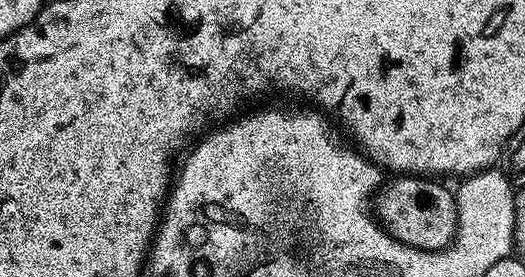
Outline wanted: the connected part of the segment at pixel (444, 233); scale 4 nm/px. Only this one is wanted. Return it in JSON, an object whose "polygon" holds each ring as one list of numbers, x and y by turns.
{"polygon":[[396,175,391,178,392,182,381,184,374,193,376,199,375,220,381,229,400,243,410,247,425,249,427,252,438,252,451,243,456,231,456,198,453,190,448,190,447,184,436,179,418,177,415,175]]}

